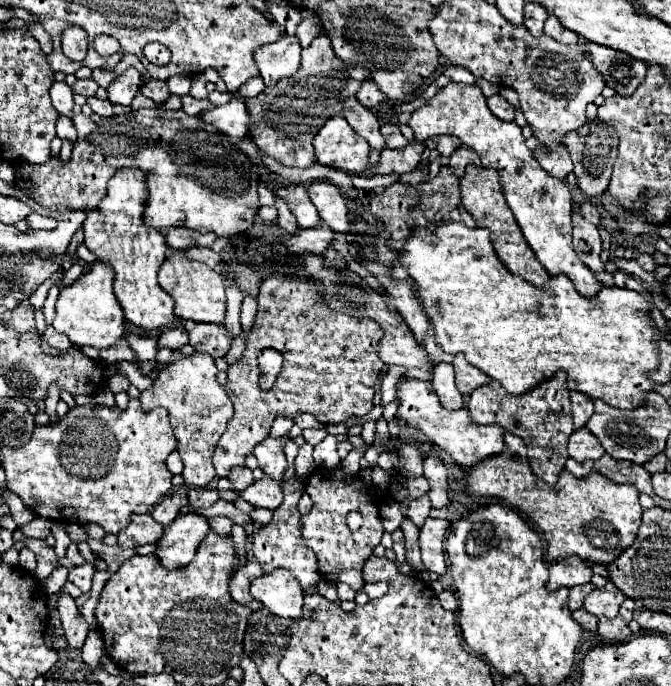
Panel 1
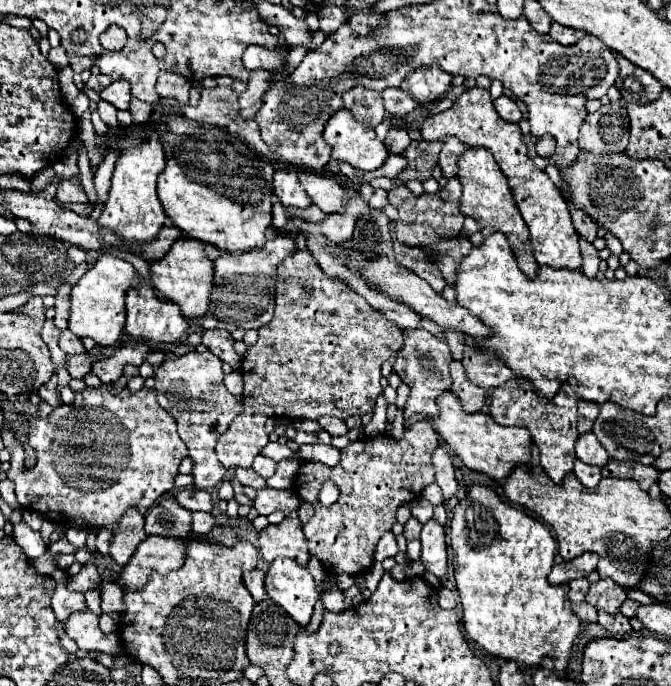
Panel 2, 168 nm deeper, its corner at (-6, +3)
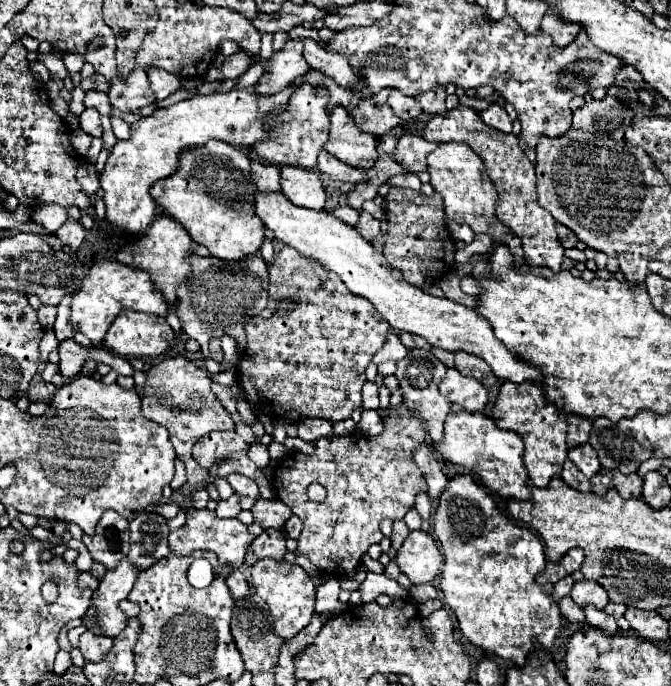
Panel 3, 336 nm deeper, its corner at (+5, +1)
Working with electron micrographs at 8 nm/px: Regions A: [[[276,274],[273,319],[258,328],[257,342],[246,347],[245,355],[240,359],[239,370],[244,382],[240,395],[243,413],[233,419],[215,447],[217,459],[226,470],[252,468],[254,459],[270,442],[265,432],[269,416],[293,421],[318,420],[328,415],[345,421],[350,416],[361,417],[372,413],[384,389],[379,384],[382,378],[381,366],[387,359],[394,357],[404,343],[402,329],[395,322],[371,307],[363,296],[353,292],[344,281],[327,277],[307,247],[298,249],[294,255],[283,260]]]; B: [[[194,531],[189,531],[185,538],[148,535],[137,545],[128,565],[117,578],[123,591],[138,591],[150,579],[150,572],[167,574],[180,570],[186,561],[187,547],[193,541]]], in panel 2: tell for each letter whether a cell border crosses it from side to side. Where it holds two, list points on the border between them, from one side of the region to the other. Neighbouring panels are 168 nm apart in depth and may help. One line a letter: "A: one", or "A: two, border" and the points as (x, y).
A: one
B: one

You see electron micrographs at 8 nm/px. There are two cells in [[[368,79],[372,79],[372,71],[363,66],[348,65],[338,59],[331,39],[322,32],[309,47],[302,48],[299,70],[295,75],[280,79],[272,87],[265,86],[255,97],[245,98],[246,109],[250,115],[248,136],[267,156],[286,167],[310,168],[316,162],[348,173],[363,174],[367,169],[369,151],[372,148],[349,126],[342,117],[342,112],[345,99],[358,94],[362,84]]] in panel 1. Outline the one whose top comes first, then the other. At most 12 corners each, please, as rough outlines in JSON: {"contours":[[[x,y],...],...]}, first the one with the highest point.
{"contours":[[[319,34],[299,70],[245,98],[248,136],[310,168],[313,138],[372,71]],[[333,116],[312,141],[316,163],[363,174],[371,147]]]}

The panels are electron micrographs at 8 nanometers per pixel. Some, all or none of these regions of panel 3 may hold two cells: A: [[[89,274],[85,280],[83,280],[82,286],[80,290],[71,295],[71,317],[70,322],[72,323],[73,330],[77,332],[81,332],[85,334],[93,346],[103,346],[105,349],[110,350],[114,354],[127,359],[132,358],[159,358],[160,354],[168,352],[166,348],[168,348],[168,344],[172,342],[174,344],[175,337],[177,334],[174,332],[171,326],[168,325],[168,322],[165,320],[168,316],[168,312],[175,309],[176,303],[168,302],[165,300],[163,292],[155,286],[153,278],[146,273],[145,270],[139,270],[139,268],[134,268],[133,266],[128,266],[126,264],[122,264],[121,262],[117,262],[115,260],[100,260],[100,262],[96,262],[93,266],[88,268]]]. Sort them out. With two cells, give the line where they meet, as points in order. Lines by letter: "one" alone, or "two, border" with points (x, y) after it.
A: two, border (164, 319), (152, 313), (124, 310), (106, 330), (102, 345)

